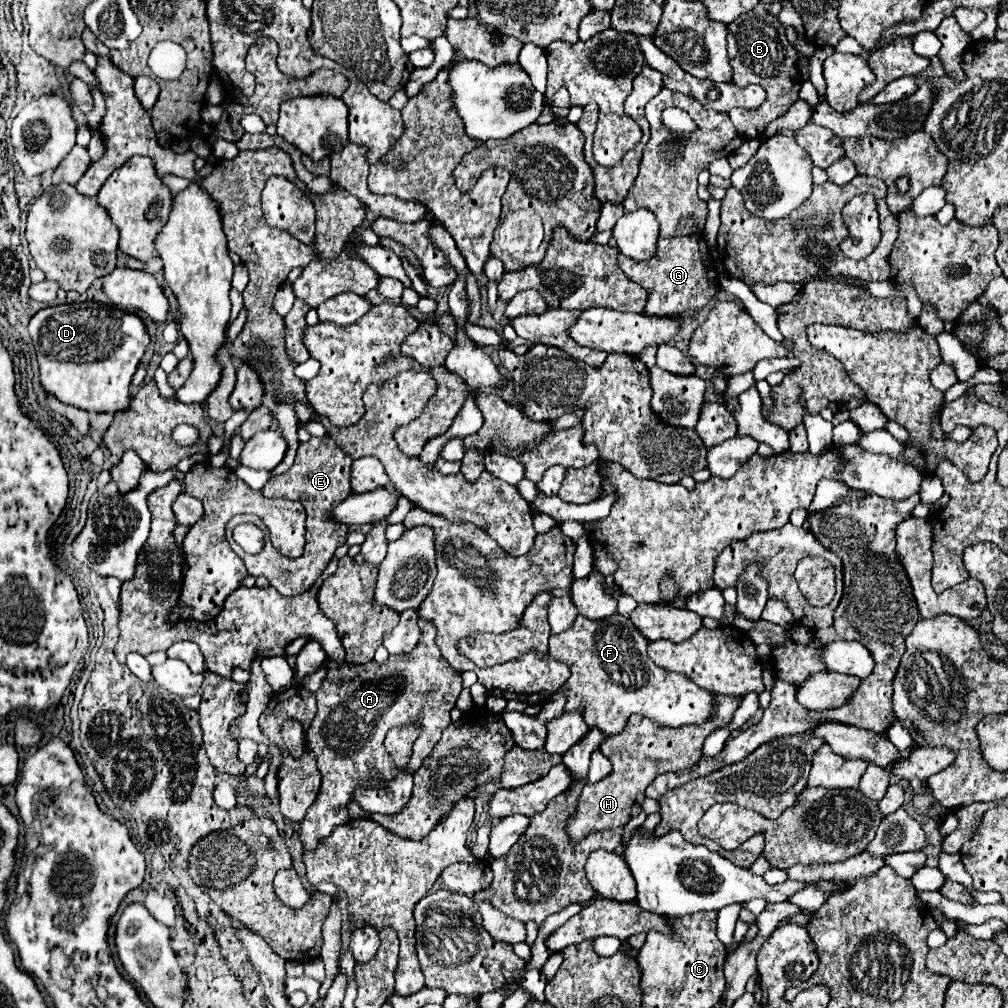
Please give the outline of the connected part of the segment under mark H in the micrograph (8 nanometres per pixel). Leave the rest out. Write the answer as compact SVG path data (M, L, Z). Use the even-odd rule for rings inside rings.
M716 696L714 698L714 716L706 724L688 724L682 728L658 726L656 722L632 714L622 734L608 736L602 742L600 752L612 762L612 772L606 780L596 784L586 784L578 798L576 812L566 822L566 834L574 844L582 842L584 836L600 830L622 830L624 824L642 812L644 790L660 774L690 770L702 756L702 744L708 734L718 728L724 728L732 722L736 708L742 704L742 696Z

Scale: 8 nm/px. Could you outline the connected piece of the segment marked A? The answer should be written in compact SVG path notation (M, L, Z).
M420 620L422 638L410 654L388 656L384 664L336 664L328 662L328 676L316 692L318 712L306 730L306 744L318 760L322 786L316 802L308 808L300 824L300 842L304 850L318 848L320 840L330 836L332 828L348 822L346 804L356 786L368 784L368 776L376 776L370 768L378 768L382 778L392 778L394 768L384 748L384 736L394 726L418 724L419 736L413 745L410 772L418 770L422 760L440 740L442 730L450 726L450 710L462 690L460 674L450 668L436 646L436 628Z

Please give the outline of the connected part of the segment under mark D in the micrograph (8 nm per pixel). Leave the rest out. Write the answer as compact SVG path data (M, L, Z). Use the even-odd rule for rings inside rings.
M78 302L78 304L60 304L60 306L52 306L52 308L44 308L40 312L36 312L30 320L30 336L32 336L32 342L34 342L34 348L36 348L36 356L38 356L38 366L40 366L40 384L42 388L46 390L46 394L52 394L56 396L58 400L62 400L64 404L70 404L70 406L76 406L76 408L82 408L86 412L118 412L118 410L126 410L128 404L130 404L130 380L136 372L136 366L146 350L146 342L150 342L150 336L146 336L146 328L144 328L144 322L136 316L136 314L128 314L128 312L120 312L118 308L114 306L108 306L108 304L100 304L100 302Z

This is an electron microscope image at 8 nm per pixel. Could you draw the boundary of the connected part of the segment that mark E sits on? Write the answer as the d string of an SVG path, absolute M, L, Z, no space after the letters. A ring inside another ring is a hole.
M312 436L306 444L300 444L298 448L298 456L294 460L294 466L284 472L282 476L276 476L276 478L270 478L266 482L266 486L260 490L266 498L286 498L286 500L298 500L304 504L306 512L308 512L308 520L306 520L306 546L304 546L304 554L300 558L284 558L276 548L272 548L272 542L270 542L270 534L268 534L268 528L266 524L254 516L254 514L240 514L240 516L234 516L228 526L226 526L226 538L232 546L232 550L244 560L246 568L248 568L248 574L252 576L264 576L270 580L270 584L282 594L282 596L296 596L296 594L302 594L306 592L314 582L316 578L322 574L322 570L326 568L326 564L330 562L330 558L334 556L334 550L338 546L342 546L346 542L346 534L348 534L348 526L342 524L342 522L336 522L332 518L332 510L342 502L346 500L346 496L352 494L352 488L350 488L350 464L352 464L352 458L342 450L338 448L338 444L330 438L330 436ZM244 522L252 522L256 524L260 530L264 530L266 534L266 544L264 544L264 550L260 554L248 554L244 552L232 538L232 530L238 526L238 524L244 524Z

